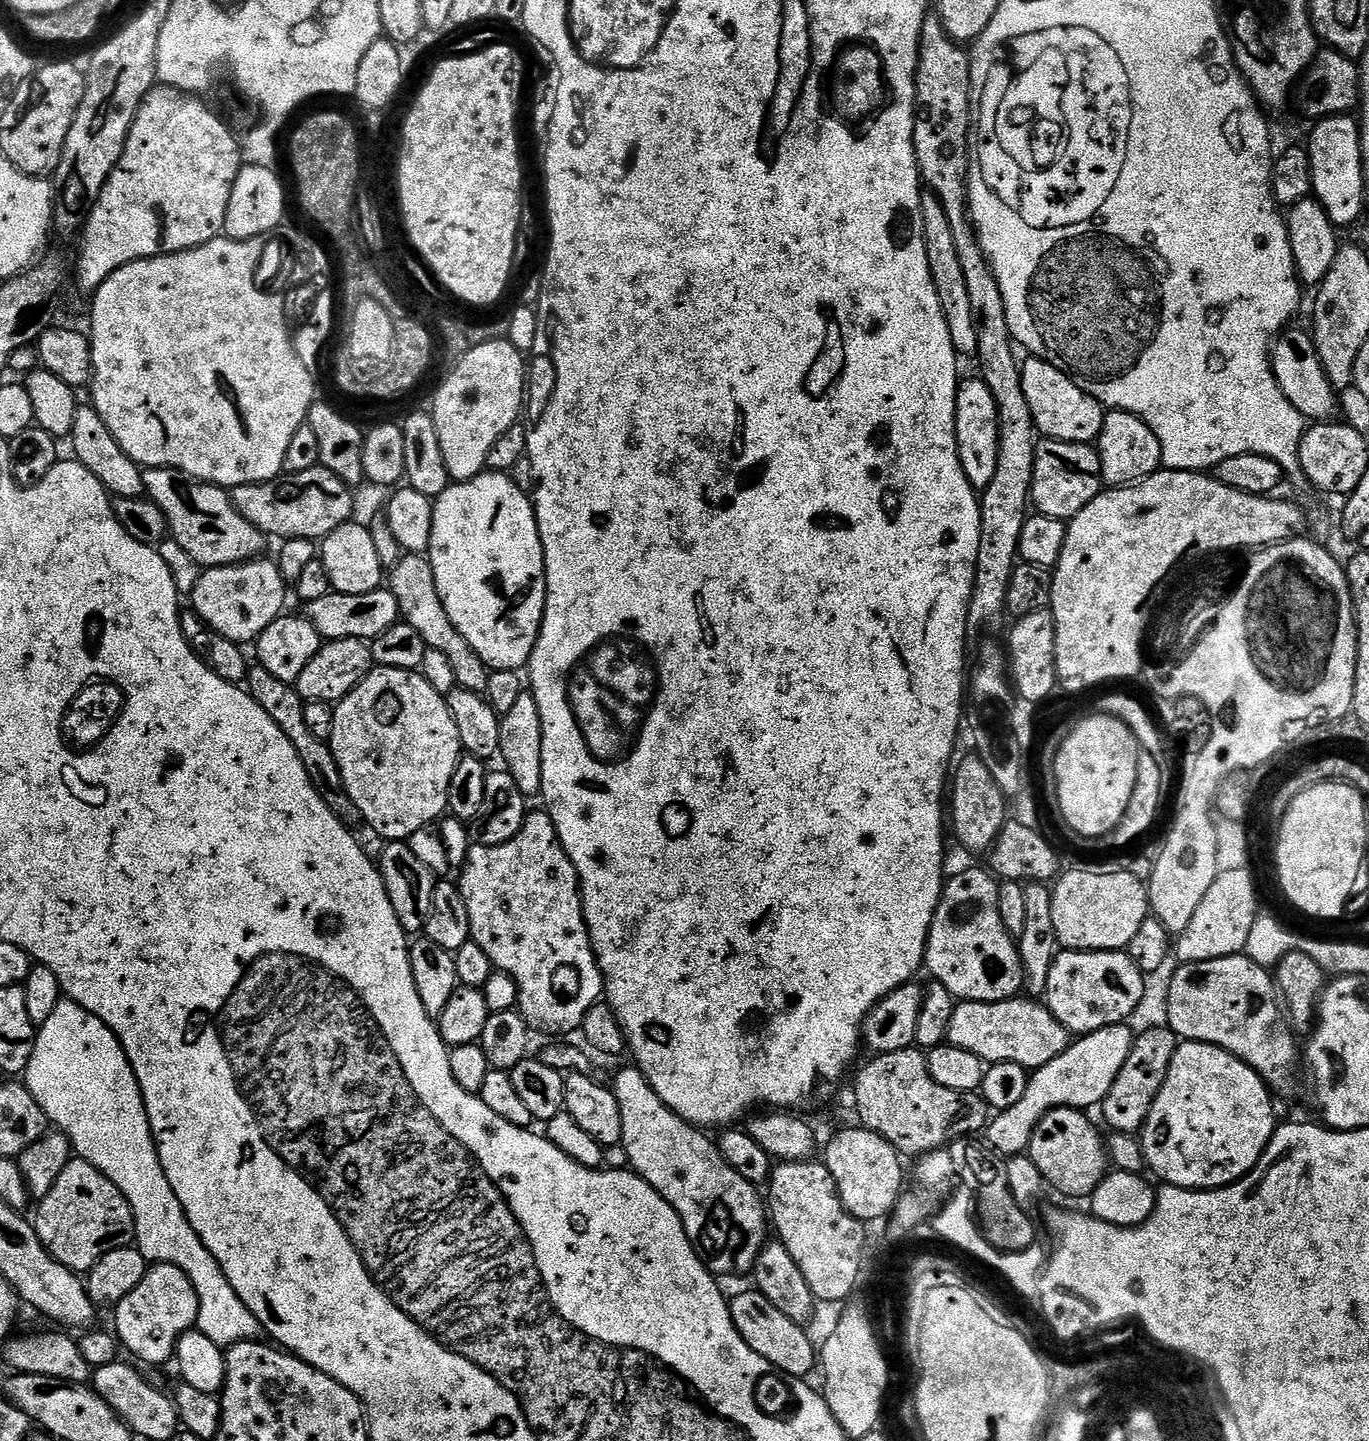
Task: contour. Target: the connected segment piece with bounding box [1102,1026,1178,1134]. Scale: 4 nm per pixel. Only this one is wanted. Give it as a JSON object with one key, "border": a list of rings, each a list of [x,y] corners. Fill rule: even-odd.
{"border":[[[1148,1028],[1137,1035],[1132,1042],[1132,1053],[1126,1058],[1126,1066],[1118,1070],[1118,1078],[1114,1078],[1114,1086],[1110,1086],[1110,1094],[1106,1094],[1102,1111],[1104,1120],[1112,1132],[1136,1134],[1141,1131],[1154,1106],[1154,1098],[1158,1098],[1158,1090],[1162,1090],[1162,1082],[1166,1082],[1166,1074],[1170,1070],[1170,1062],[1176,1053],[1178,1037],[1171,1028]]]}

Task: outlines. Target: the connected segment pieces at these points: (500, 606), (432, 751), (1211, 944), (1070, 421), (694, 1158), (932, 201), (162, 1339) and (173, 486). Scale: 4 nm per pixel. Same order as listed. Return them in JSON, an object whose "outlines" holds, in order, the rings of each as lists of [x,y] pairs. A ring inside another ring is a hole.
{"outlines":[[[[491,470],[481,472],[472,480],[449,483],[447,490],[441,496],[435,497],[432,506],[430,546],[426,555],[434,570],[434,582],[438,582],[438,598],[442,598],[442,606],[446,606],[446,614],[450,614],[450,622],[454,622],[458,634],[462,634],[462,638],[466,638],[466,642],[470,642],[470,646],[474,646],[474,650],[478,650],[478,658],[482,658],[482,662],[488,665],[493,672],[498,670],[514,672],[523,669],[538,642],[546,606],[546,594],[548,593],[546,570],[544,569],[544,547],[536,521],[536,510],[529,493],[520,490],[512,481],[511,475]]],[[[373,667],[364,680],[349,696],[345,696],[334,708],[334,726],[330,747],[334,758],[340,767],[344,789],[350,794],[354,806],[359,810],[363,823],[369,824],[384,842],[404,842],[414,834],[414,830],[422,830],[435,825],[448,812],[448,791],[450,790],[450,778],[454,778],[454,770],[462,755],[458,726],[454,722],[454,714],[448,708],[447,699],[419,671],[398,670],[397,668]]],[[[1249,869],[1221,872],[1214,886],[1206,890],[1202,906],[1194,910],[1190,926],[1178,937],[1174,944],[1174,956],[1180,964],[1193,964],[1199,960],[1217,960],[1227,956],[1241,955],[1246,946],[1246,938],[1253,929],[1258,915],[1256,908],[1256,884]]],[[[1039,358],[1025,359],[1022,364],[1022,390],[1026,394],[1026,402],[1030,402],[1030,414],[1036,423],[1037,433],[1049,440],[1065,440],[1071,444],[1092,444],[1097,439],[1104,425],[1106,409],[1090,394],[1083,392],[1073,381],[1071,375],[1063,368],[1057,368],[1051,360]]],[[[631,1066],[632,1068],[624,1068],[616,1076],[616,1084],[614,1083],[614,1091],[618,1102],[620,1103],[620,1109],[622,1110],[622,1143],[628,1155],[628,1162],[631,1171],[636,1175],[641,1176],[658,1195],[669,1204],[671,1208],[676,1211],[680,1216],[681,1222],[684,1224],[686,1234],[690,1238],[690,1242],[694,1246],[694,1250],[700,1256],[700,1260],[708,1267],[709,1272],[715,1274],[717,1277],[730,1276],[733,1274],[748,1274],[756,1267],[756,1260],[760,1257],[760,1251],[764,1248],[766,1243],[766,1237],[770,1232],[770,1220],[766,1215],[766,1204],[758,1193],[757,1185],[746,1182],[746,1178],[742,1178],[742,1174],[738,1174],[738,1170],[731,1168],[724,1160],[724,1155],[720,1153],[717,1141],[712,1140],[707,1131],[701,1130],[696,1127],[695,1124],[688,1124],[681,1118],[674,1110],[670,1110],[666,1106],[666,1102],[662,1102],[662,1098],[658,1098],[658,1094],[654,1094],[654,1090],[650,1086],[650,1082],[642,1075],[639,1067]]],[[[927,190],[920,193],[920,209],[926,258],[930,262],[932,281],[938,290],[938,302],[942,302],[942,314],[946,314],[946,326],[950,326],[950,338],[961,357],[975,357],[978,350],[978,330],[974,326],[974,314],[970,314],[970,294],[966,291],[966,274],[962,274],[962,262],[958,262],[958,249],[954,247],[950,218],[946,218],[942,202],[938,202],[938,198]]],[[[152,1264],[142,1282],[138,1282],[138,1286],[134,1286],[134,1290],[130,1290],[130,1294],[126,1294],[126,1298],[116,1305],[114,1315],[115,1335],[127,1351],[129,1348],[141,1360],[141,1365],[164,1364],[167,1360],[169,1363],[175,1357],[176,1344],[182,1334],[195,1329],[198,1294],[190,1278],[186,1278],[178,1266]]],[[[150,468],[144,472],[144,490],[147,499],[154,501],[166,514],[166,522],[171,539],[176,539],[176,544],[193,560],[200,564],[201,569],[221,568],[231,564],[245,564],[247,560],[255,560],[261,555],[260,552],[266,543],[263,532],[258,530],[232,504],[232,497],[218,484],[205,484],[202,480],[196,480],[184,472],[173,468]]]]}

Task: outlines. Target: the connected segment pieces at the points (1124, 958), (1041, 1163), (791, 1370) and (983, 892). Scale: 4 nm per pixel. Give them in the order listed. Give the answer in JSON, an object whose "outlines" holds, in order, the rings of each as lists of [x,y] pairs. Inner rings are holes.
{"outlines":[[[[1064,950],[1057,955],[1056,960],[1050,966],[1050,978],[1046,993],[1046,1006],[1066,1026],[1069,1033],[1087,1034],[1097,1032],[1106,1026],[1123,1024],[1129,1018],[1128,1015],[1144,1000],[1145,973],[1129,958],[1127,951],[1118,952],[1073,952]]],[[[1055,1108],[1038,1122],[1032,1132],[1026,1155],[1040,1171],[1041,1181],[1057,1188],[1064,1196],[1091,1197],[1092,1192],[1110,1172],[1105,1137],[1087,1120],[1083,1111]]],[[[749,1290],[746,1293],[738,1294],[730,1300],[732,1309],[732,1321],[738,1330],[738,1334],[742,1334],[742,1338],[752,1347],[755,1352],[762,1358],[766,1358],[778,1370],[782,1370],[786,1374],[794,1374],[797,1378],[807,1377],[807,1372],[818,1364],[818,1348],[812,1345],[810,1337],[804,1333],[805,1329],[801,1325],[795,1324],[790,1318],[786,1318],[786,1314],[782,1314],[782,1310],[778,1310],[778,1306],[771,1304],[766,1297],[758,1290]]],[[[968,868],[944,885],[924,958],[926,968],[932,971],[931,979],[946,986],[957,1001],[993,1004],[1019,997],[1024,988],[1024,967],[1017,941],[1002,926],[1002,914],[998,914],[999,889],[997,877],[980,868]]]]}

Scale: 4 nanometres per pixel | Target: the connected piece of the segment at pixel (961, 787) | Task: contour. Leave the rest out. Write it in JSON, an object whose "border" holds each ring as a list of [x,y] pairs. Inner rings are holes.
{"border":[[[969,754],[958,764],[950,780],[950,828],[956,831],[957,842],[966,851],[987,853],[1010,819],[1009,801],[998,782],[994,782],[994,774],[986,770],[986,762],[982,762],[979,756]]]}

